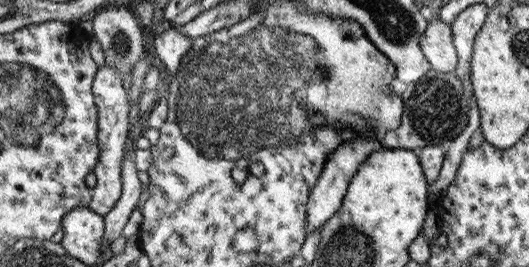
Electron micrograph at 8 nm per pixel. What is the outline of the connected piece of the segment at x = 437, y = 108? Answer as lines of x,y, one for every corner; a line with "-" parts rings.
431,69
423,78
411,82
400,96
404,111
399,128
390,130
383,138
382,146
387,149
415,150
423,147
446,147
467,126
468,99
462,81
455,73
442,73

